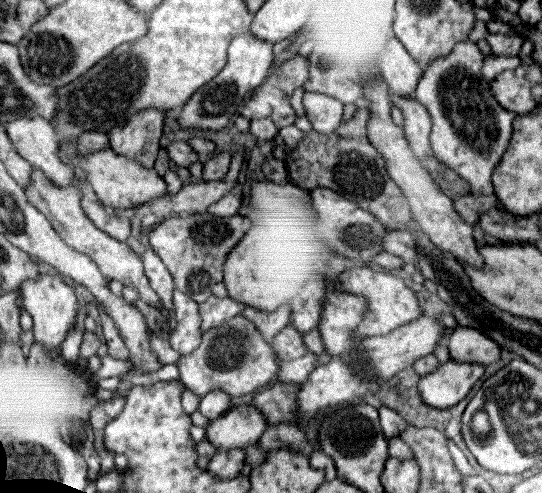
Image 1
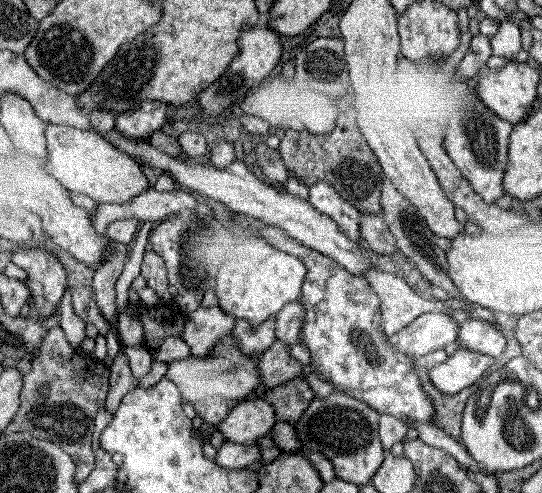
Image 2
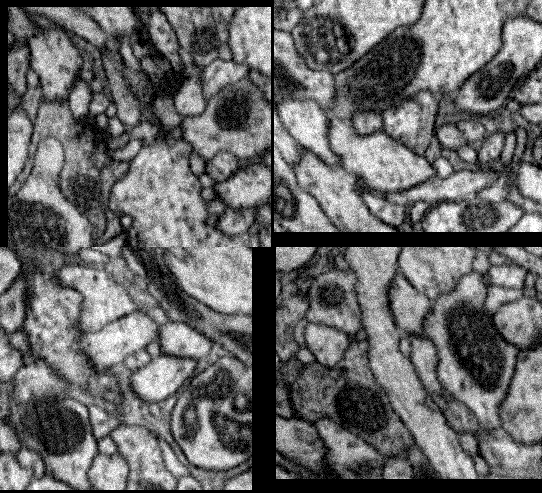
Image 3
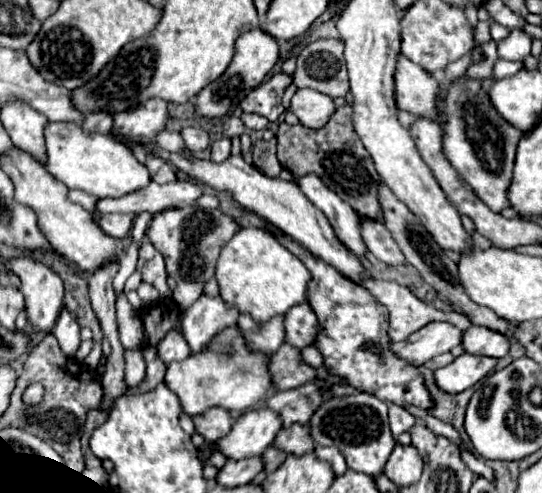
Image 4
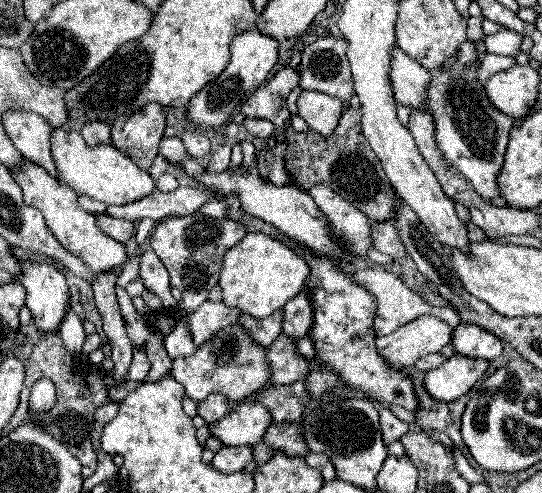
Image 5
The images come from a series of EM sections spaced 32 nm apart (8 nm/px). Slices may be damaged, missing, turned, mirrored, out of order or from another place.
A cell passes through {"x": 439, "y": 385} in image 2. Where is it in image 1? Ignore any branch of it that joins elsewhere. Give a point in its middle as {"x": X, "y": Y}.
{"x": 442, "y": 390}

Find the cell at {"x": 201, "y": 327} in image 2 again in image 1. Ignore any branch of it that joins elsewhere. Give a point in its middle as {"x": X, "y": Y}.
{"x": 215, "y": 311}

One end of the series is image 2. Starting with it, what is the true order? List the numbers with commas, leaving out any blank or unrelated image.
2, 4, 5, 3, 1

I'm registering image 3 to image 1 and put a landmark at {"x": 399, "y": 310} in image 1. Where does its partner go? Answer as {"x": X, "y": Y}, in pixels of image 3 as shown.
{"x": 109, "y": 307}

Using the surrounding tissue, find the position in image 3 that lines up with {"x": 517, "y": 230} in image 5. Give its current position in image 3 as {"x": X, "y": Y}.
{"x": 522, "y": 462}

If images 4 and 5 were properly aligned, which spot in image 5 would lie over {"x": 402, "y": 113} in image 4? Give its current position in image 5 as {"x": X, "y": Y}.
{"x": 403, "y": 112}

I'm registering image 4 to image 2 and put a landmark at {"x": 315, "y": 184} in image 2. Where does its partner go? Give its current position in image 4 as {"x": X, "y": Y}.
{"x": 305, "y": 175}

